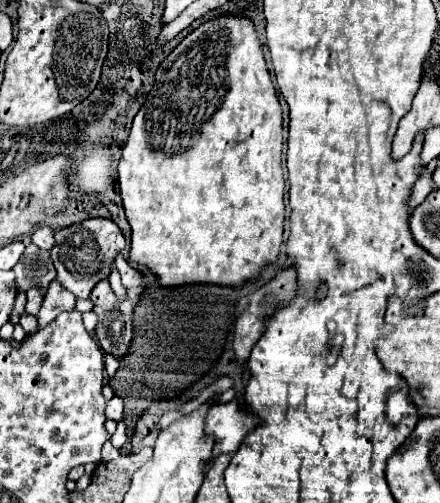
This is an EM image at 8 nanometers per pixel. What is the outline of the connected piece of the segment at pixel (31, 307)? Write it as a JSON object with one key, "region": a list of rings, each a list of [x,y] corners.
{"region":[[[34,287],[34,289],[28,289],[26,291],[28,295],[28,303],[26,303],[26,313],[30,315],[36,315],[42,307],[42,299],[44,299],[44,291],[40,291],[40,287]]]}

